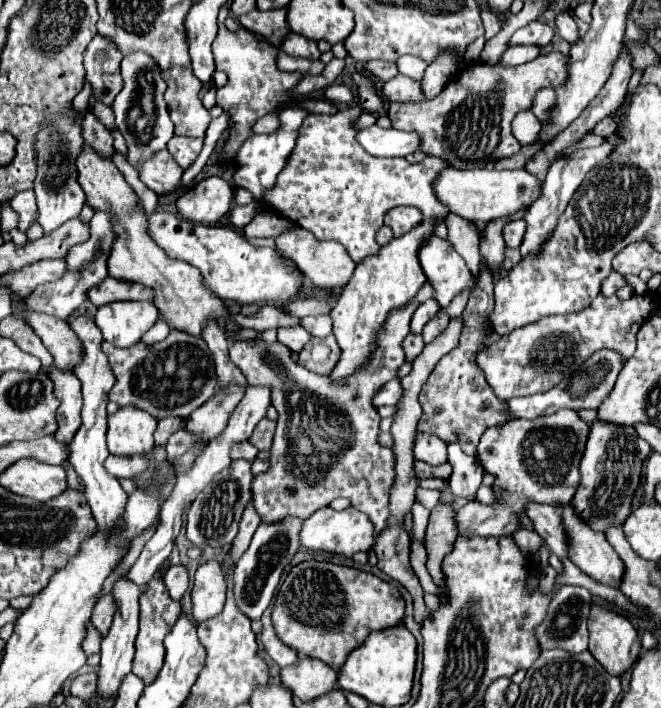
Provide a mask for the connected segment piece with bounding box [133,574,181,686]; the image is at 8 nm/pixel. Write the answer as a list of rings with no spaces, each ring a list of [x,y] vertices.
[[[155,574],[149,582],[149,592],[141,596],[141,614],[139,614],[139,634],[137,634],[137,640],[135,640],[135,660],[133,660],[133,674],[137,678],[143,680],[145,686],[149,686],[159,670],[163,668],[163,658],[165,658],[165,650],[163,650],[163,638],[167,632],[171,632],[171,628],[175,626],[175,622],[179,620],[179,614],[181,614],[181,604],[175,602],[165,586],[163,586],[163,580]]]

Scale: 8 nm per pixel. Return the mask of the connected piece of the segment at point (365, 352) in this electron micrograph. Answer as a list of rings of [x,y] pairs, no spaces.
[[[425,218],[401,238],[393,238],[389,244],[381,246],[377,256],[367,256],[363,262],[357,264],[349,284],[343,288],[335,302],[335,308],[331,310],[333,334],[341,348],[341,358],[331,372],[331,378],[345,378],[353,374],[361,362],[367,360],[375,346],[375,334],[385,322],[387,312],[395,306],[407,304],[427,280],[423,268],[419,266],[419,246],[423,246],[425,240],[435,234],[435,226],[439,222],[443,222],[443,218]]]

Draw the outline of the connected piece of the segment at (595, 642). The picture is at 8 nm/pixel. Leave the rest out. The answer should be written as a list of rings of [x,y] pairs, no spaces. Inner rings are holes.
[[[595,604],[591,606],[591,612],[589,612],[589,652],[593,654],[595,660],[599,660],[599,664],[605,670],[609,670],[609,674],[621,676],[637,660],[641,652],[641,640],[637,636],[637,630],[625,616]]]

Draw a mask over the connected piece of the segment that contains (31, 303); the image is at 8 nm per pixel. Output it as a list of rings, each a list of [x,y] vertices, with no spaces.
[[[95,214],[89,222],[91,226],[91,238],[79,246],[73,246],[71,252],[67,254],[67,266],[69,272],[49,284],[37,286],[27,298],[25,304],[41,314],[49,314],[55,316],[59,320],[67,320],[69,314],[73,314],[85,300],[87,300],[87,290],[99,282],[103,282],[107,278],[107,254],[113,242],[113,234],[111,234],[111,222],[109,222],[109,214]]]

